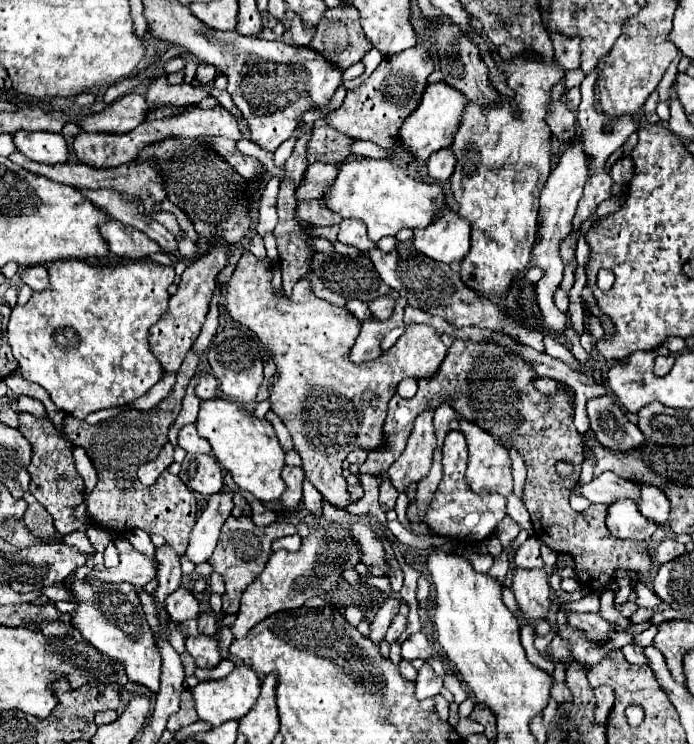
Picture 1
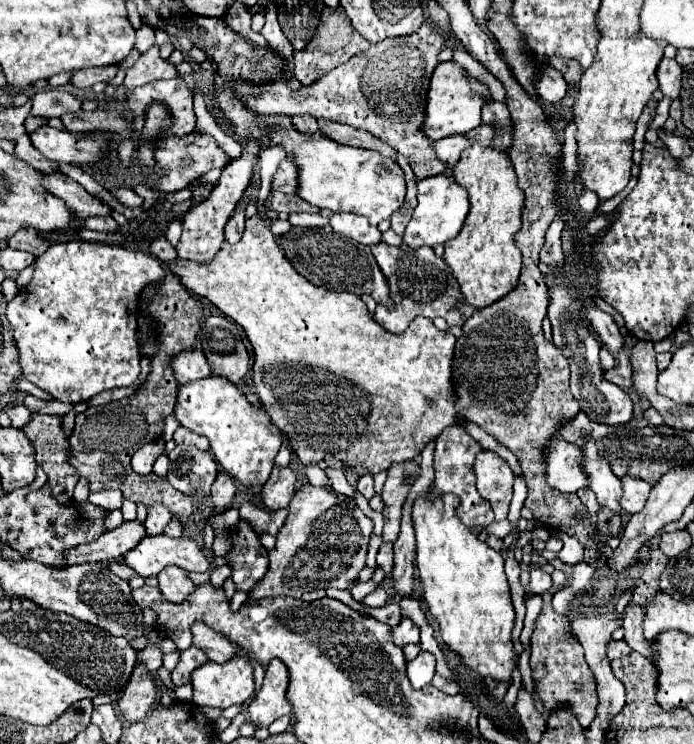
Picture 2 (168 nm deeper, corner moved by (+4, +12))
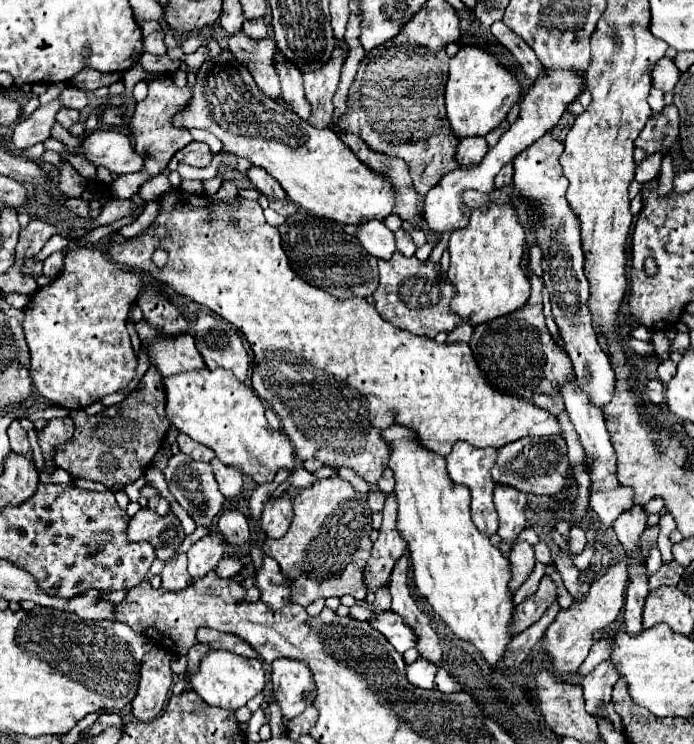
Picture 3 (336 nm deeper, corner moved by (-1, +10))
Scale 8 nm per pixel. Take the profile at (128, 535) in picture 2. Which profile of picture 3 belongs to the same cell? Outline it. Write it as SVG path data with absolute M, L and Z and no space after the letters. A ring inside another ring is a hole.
M141 508L127 526L127 538L131 542L147 540L153 548L167 546L175 550L185 540L185 532L173 512L161 516L149 508Z

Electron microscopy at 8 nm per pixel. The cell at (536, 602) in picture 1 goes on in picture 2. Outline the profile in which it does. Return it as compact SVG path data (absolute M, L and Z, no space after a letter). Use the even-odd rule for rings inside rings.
M544 592L542 600L542 612L534 622L534 632L530 638L530 666L532 666L532 676L536 684L536 694L544 702L546 712L552 712L558 706L568 706L578 722L588 728L590 722L596 718L596 708L598 708L598 692L596 692L596 680L592 670L588 668L582 652L582 644L574 636L570 628L570 620L558 616L552 610L550 604L552 594Z

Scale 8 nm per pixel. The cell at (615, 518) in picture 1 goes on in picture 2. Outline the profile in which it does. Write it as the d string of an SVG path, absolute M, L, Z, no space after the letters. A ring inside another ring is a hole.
M586 438L586 446L584 446L584 470L588 472L588 486L594 490L598 504L620 514L622 506L620 506L620 498L622 498L622 482L620 478L616 478L610 470L610 466L606 464L606 460L602 460L602 456L598 456L598 448L594 448L594 442L590 438Z

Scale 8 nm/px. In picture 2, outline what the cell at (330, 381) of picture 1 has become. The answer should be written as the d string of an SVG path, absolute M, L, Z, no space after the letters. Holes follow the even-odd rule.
M250 218L246 220L246 230L244 230L244 236L238 244L222 244L222 252L218 252L218 256L210 262L210 264L194 264L190 260L182 260L178 258L176 262L168 264L168 268L180 276L182 284L186 284L186 288L190 288L192 292L196 292L198 296L204 296L208 298L216 308L220 308L226 316L230 316L232 320L236 320L246 336L250 338L252 342L252 348L254 348L254 366L252 366L252 378L254 378L254 384L256 384L256 392L258 392L258 398L262 402L262 408L270 414L272 422L284 432L284 436L288 438L290 442L290 448L292 452L298 456L298 460L304 464L304 466L316 466L322 458L326 458L328 454L338 458L338 460L344 460L348 462L350 468L354 468L358 474L362 470L366 472L372 472L372 474L378 474L382 470L388 470L392 462L404 462L404 460L410 460L410 458L416 458L422 448L426 446L426 440L430 438L436 438L446 426L452 426L456 424L458 420L458 412L454 410L454 398L452 398L452 382L450 382L450 376L452 376L452 368L450 368L450 362L452 362L452 356L454 356L454 344L456 344L456 338L450 334L450 332L442 332L432 324L430 318L424 318L424 316L418 316L410 322L410 326L402 332L402 334L392 334L392 332L386 332L368 312L366 304L360 300L360 296L356 294L350 294L350 292L330 292L326 288L320 288L320 286L314 286L312 282L308 282L304 276L300 276L292 264L284 258L284 254L278 250L278 244L276 244L276 238L272 236L270 228L258 218ZM334 442L342 442L346 444L346 448L338 448L338 452L330 452L328 448L334 448Z

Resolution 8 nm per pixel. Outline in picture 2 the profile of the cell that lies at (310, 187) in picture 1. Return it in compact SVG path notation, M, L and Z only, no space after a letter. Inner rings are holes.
M284 158L274 174L272 180L272 188L284 194L294 194L298 190L298 166L294 162L294 158Z

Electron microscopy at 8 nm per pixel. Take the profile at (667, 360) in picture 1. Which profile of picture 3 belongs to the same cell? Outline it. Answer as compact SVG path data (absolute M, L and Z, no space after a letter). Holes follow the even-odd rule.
M663 360L661 364L659 364L659 380L663 382L663 384L667 384L673 376L675 376L675 370L677 370L677 366L675 366L675 362L673 360Z

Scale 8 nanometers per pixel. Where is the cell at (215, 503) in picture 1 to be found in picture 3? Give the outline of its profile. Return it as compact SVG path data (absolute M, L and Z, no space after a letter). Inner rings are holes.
M217 458L211 462L211 468L213 468L215 480L219 484L219 490L225 494L225 498L237 496L241 490L241 478L243 478L241 472L237 468L221 464Z

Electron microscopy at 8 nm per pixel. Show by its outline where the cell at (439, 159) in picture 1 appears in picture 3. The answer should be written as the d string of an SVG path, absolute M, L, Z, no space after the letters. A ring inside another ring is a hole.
M473 136L463 138L457 146L457 162L461 166L475 166L487 154L487 142L484 137Z

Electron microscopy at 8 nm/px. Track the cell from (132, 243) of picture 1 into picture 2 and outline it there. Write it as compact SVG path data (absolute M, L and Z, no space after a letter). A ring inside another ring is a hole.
M50 174L44 178L44 186L50 194L62 198L78 218L86 220L90 216L110 216L112 210L102 200L88 194L76 180L62 176L62 174Z

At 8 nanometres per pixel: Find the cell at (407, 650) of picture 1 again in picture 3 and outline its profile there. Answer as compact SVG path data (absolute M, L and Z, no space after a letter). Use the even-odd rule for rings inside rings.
M377 612L367 622L377 632L381 632L399 654L403 654L409 648L415 648L415 634L413 634L411 628L405 626L405 622L403 622L403 618L399 618L399 614L393 614L393 612Z

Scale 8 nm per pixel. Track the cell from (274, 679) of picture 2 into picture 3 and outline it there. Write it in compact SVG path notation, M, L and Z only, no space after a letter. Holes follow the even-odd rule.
M279 658L273 664L273 688L277 702L287 720L299 716L309 704L313 704L315 680L311 670L301 660Z

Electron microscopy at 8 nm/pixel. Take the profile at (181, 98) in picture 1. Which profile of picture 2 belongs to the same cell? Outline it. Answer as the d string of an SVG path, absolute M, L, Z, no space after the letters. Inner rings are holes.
M152 46L126 72L124 86L126 88L136 88L136 86L144 86L144 84L154 82L154 80L168 80L168 78L174 78L174 76L176 76L176 68L170 62L160 58L158 46Z

